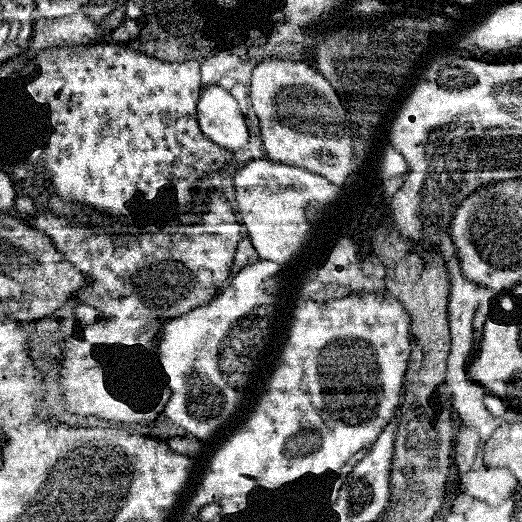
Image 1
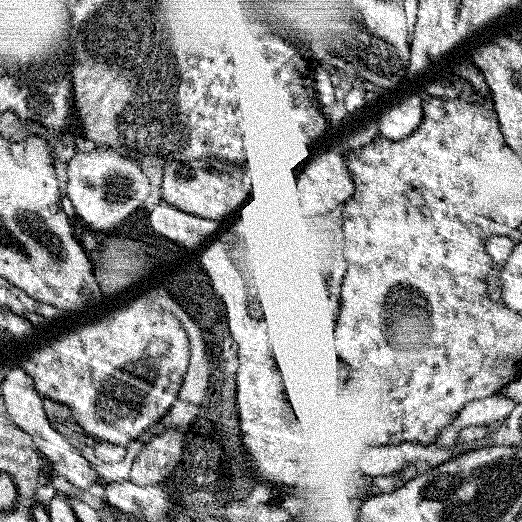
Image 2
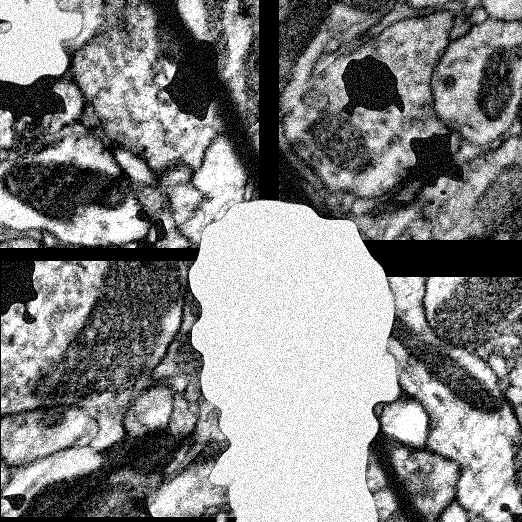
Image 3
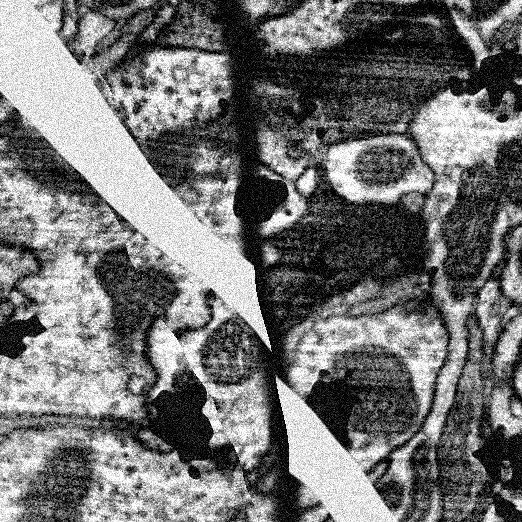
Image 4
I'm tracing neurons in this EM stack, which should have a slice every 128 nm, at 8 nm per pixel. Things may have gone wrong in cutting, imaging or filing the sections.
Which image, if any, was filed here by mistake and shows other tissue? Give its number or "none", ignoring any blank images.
none

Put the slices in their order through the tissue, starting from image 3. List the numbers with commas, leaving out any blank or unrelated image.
3, 2, 4, 1

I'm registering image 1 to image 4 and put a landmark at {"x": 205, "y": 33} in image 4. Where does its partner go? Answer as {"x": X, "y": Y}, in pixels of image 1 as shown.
{"x": 159, "y": 42}

